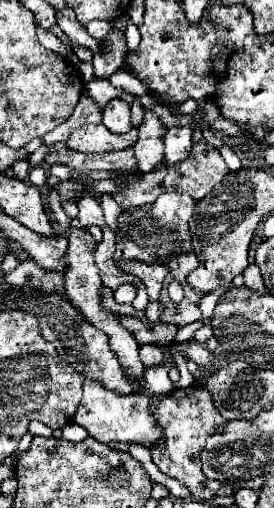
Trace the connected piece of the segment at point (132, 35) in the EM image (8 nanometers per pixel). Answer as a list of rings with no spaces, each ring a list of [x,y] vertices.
[[[128,21],[128,31],[126,31],[126,45],[128,45],[128,51],[136,51],[138,45],[140,45],[140,31],[138,27]]]

